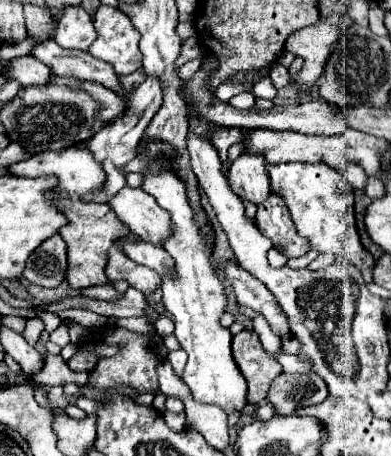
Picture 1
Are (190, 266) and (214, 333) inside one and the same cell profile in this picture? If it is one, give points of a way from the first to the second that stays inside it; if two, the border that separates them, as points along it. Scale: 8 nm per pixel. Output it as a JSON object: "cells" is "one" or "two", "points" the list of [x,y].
{"cells":"one","points":[[191,307]]}

